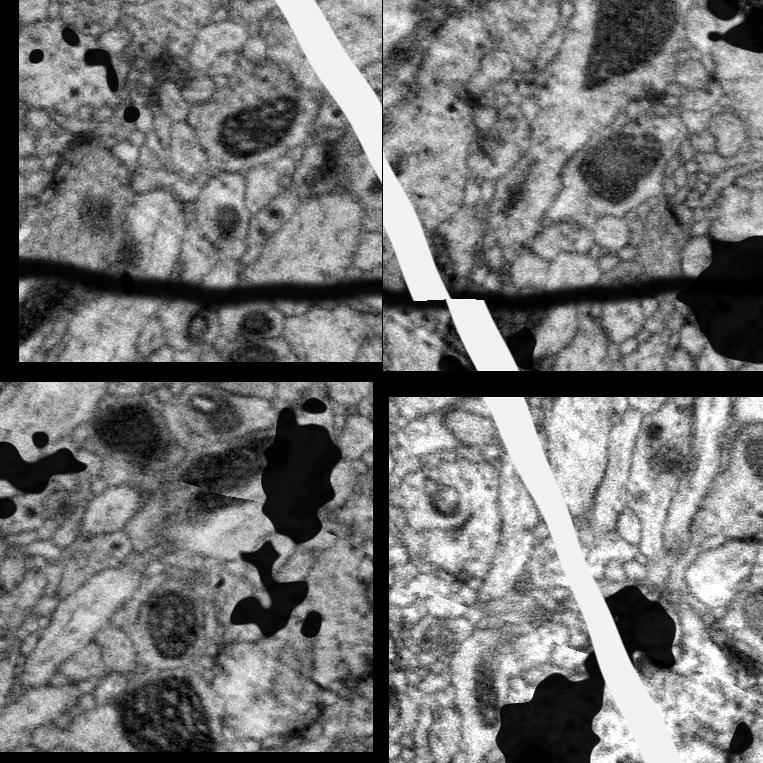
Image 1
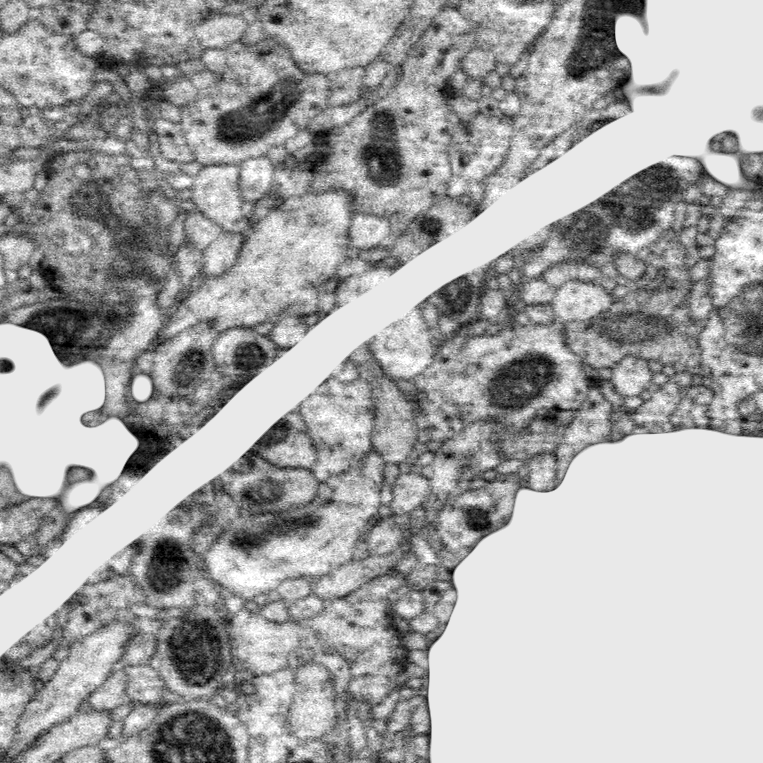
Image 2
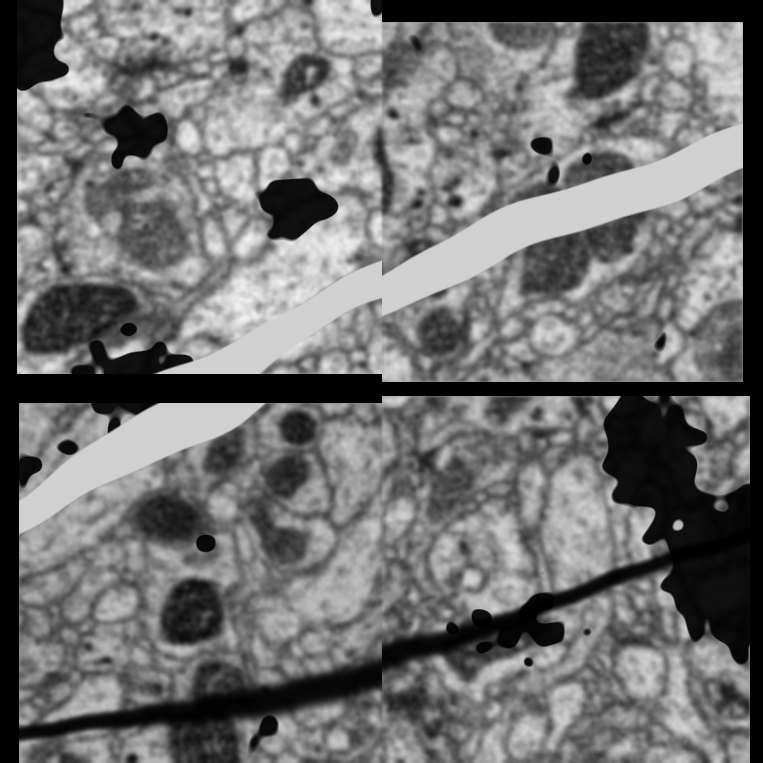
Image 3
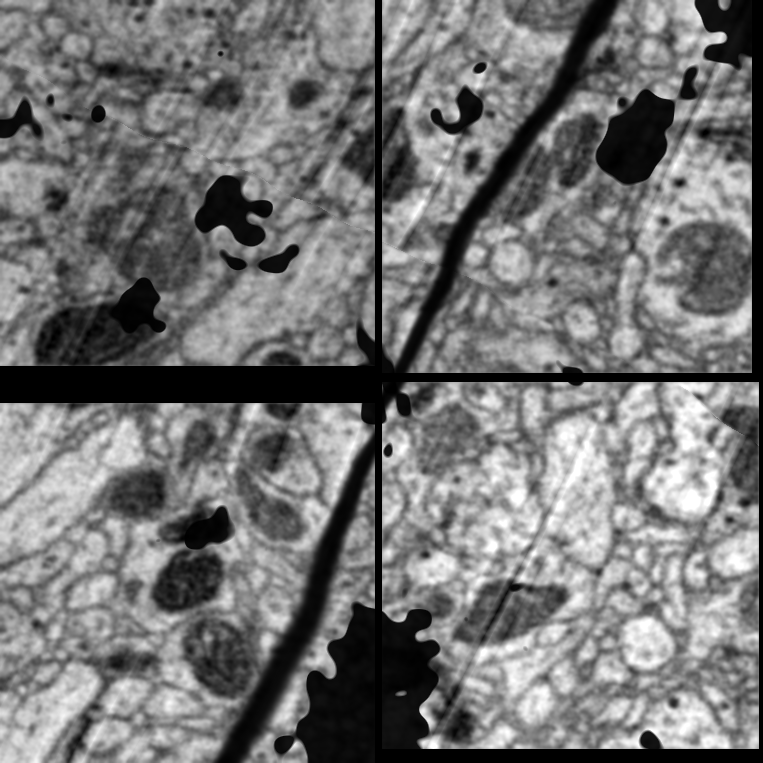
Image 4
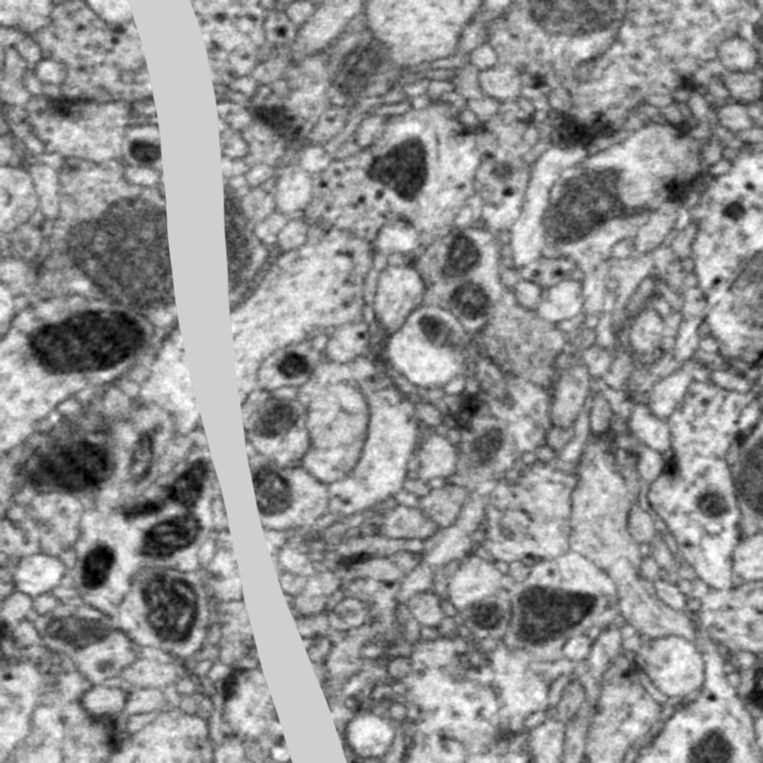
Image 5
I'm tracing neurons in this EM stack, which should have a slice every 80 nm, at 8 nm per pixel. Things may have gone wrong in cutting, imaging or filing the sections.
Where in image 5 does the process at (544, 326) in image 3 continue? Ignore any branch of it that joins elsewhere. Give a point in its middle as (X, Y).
(564, 302)

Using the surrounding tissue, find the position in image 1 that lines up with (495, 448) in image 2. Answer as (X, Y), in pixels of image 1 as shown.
(465, 429)

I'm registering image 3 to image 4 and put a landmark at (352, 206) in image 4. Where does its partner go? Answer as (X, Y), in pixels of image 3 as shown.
(369, 203)

